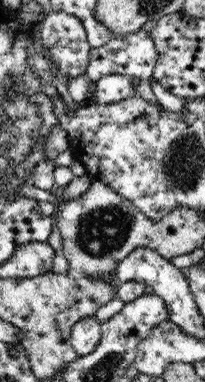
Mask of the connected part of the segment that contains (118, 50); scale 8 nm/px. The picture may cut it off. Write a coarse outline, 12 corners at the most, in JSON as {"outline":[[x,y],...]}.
{"outline":[[140,28],[91,48],[85,74],[150,79],[154,41]]}

